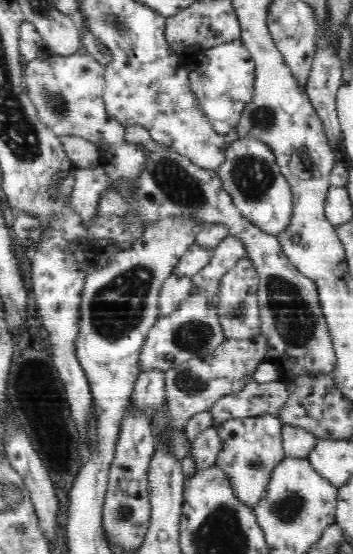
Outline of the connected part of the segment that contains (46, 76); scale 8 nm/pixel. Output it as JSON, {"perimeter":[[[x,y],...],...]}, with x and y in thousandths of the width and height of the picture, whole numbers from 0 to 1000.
{"perimeter":[[[235,83],[232,97],[198,101],[198,106],[167,106],[133,96],[88,108],[65,128],[65,148],[113,220],[159,245],[212,245],[303,269],[354,255],[360,227],[312,209],[295,191],[295,132],[297,121],[263,108]]]}

